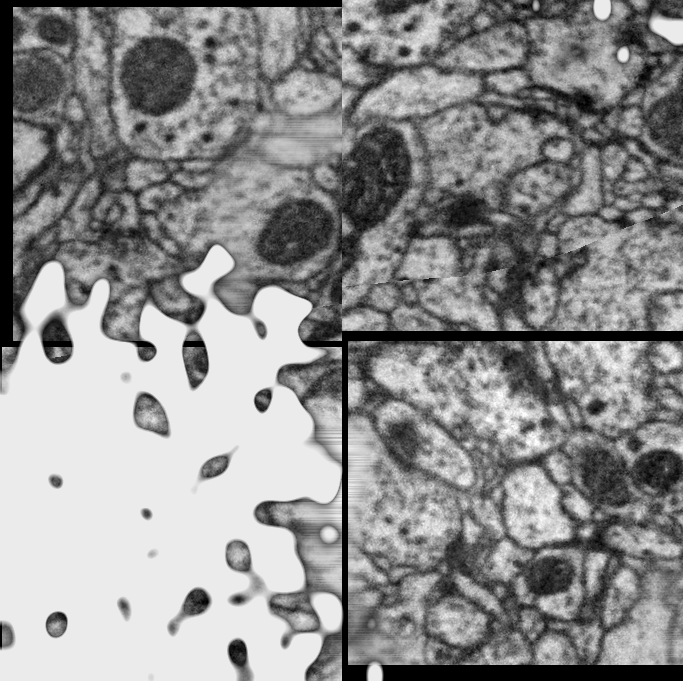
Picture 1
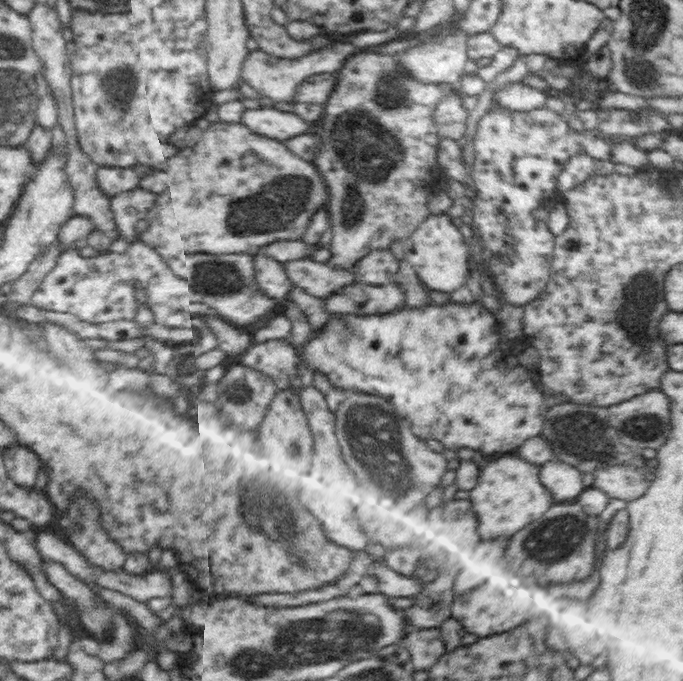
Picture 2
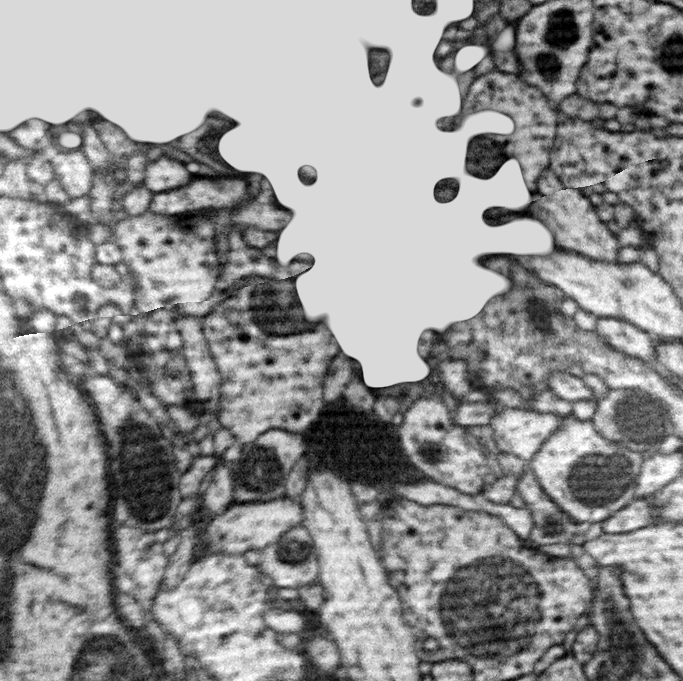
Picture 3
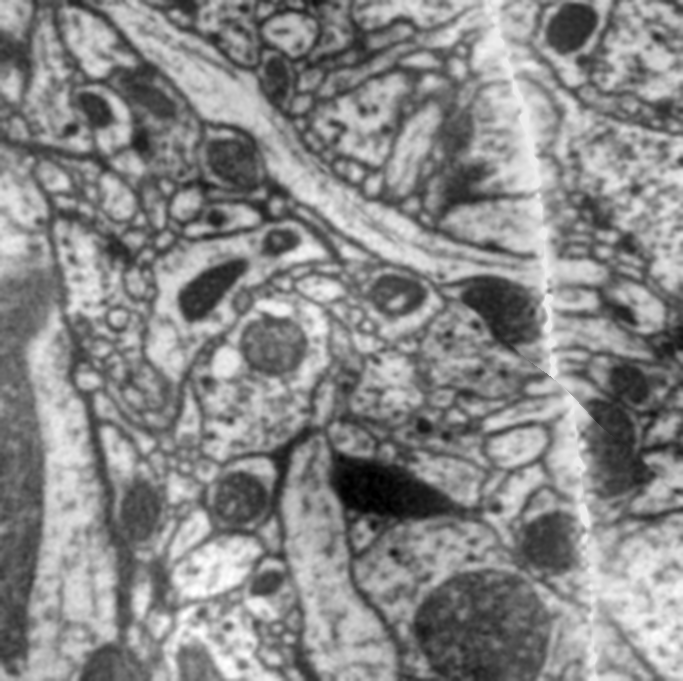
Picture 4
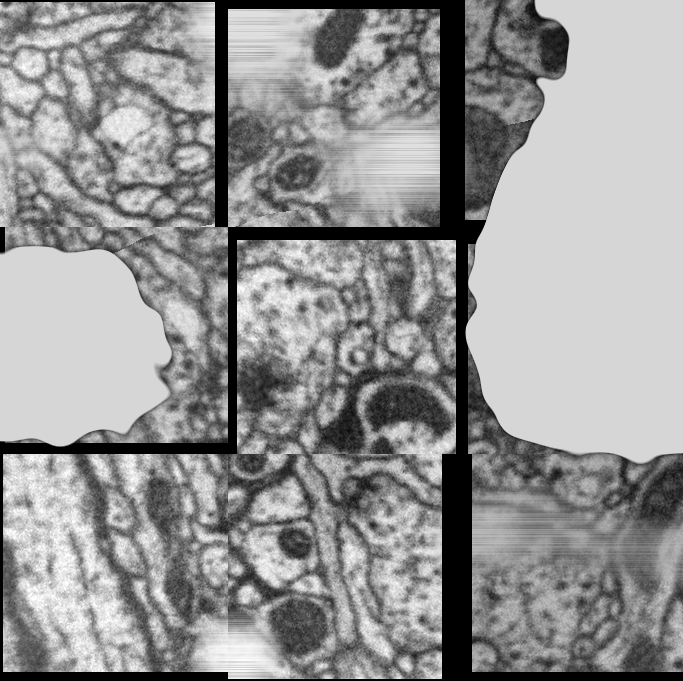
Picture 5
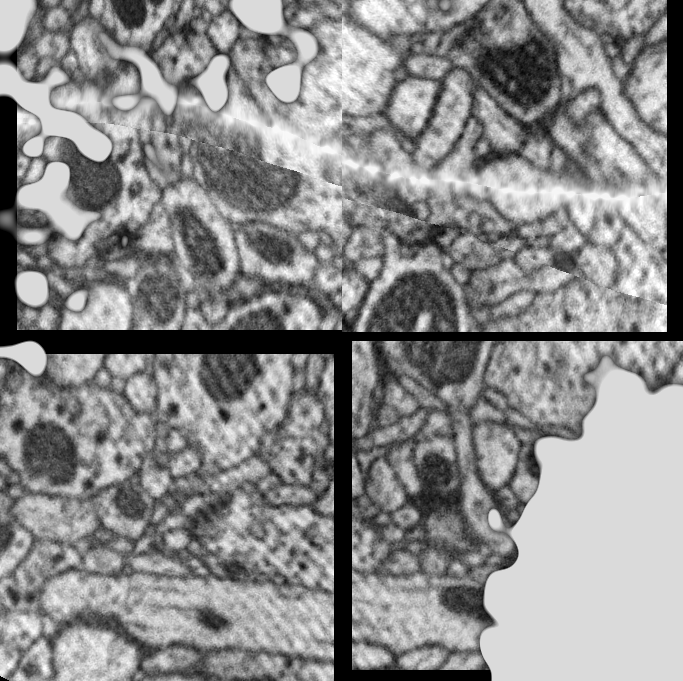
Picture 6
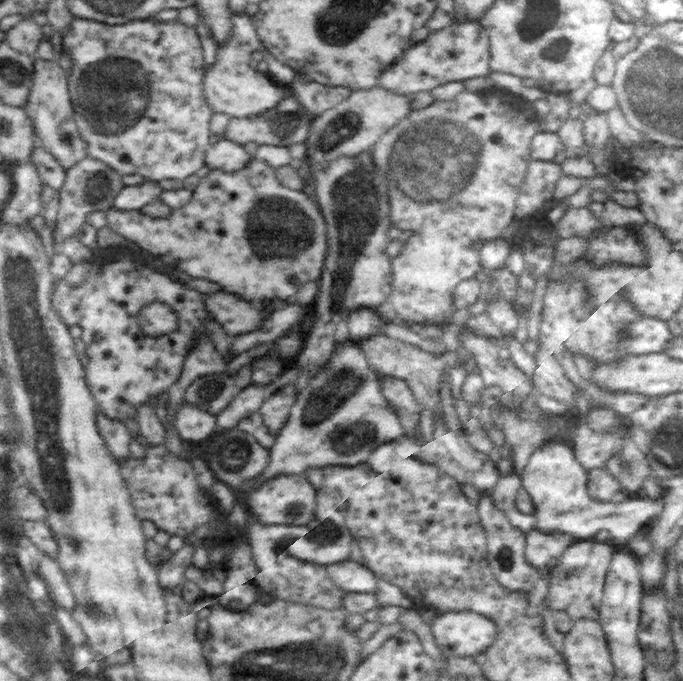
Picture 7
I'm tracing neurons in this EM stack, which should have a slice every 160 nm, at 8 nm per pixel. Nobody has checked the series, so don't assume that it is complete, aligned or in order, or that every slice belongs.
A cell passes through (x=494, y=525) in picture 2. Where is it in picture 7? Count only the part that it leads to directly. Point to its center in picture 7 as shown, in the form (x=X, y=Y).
(x=556, y=480)

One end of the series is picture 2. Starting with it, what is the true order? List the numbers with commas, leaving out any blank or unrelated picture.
2, 1, 7, 6, 5, 3, 4

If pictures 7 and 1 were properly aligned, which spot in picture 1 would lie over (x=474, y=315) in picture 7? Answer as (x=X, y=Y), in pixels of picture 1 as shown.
(x=497, y=308)

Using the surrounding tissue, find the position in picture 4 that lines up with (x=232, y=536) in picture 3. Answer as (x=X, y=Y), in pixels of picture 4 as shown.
(x=215, y=563)

